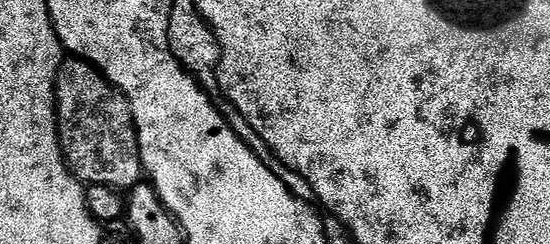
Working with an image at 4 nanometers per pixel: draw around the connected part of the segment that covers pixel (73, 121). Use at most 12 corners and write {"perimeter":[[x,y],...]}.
{"perimeter":[[63,58],[54,108],[83,185],[143,182],[130,103],[85,59]]}

